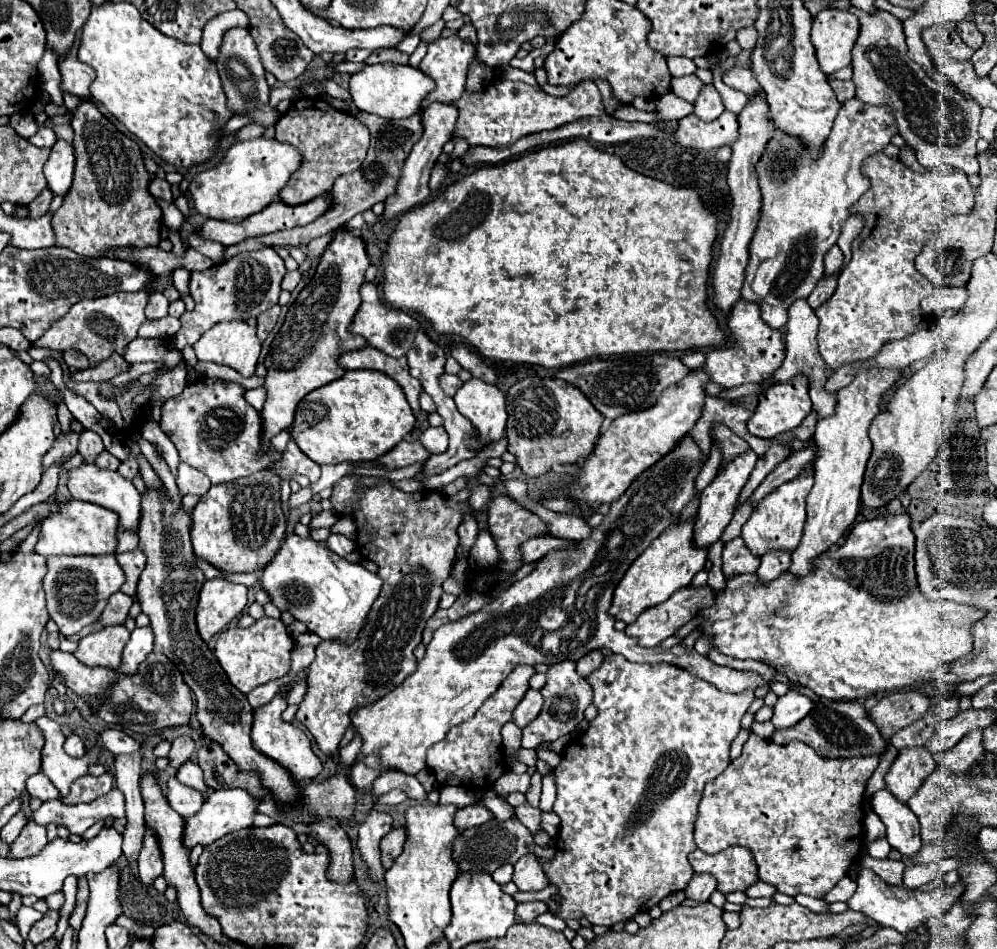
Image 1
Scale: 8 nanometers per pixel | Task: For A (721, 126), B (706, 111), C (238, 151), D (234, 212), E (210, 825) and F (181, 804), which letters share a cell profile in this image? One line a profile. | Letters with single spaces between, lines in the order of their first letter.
A
B
C D
E
F

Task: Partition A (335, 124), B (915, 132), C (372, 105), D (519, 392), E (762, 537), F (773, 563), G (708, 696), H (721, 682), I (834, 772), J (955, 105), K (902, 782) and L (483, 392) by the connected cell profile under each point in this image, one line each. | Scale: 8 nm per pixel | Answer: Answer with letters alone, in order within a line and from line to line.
A
B J
C
D
E
F
G
H
I
K
L

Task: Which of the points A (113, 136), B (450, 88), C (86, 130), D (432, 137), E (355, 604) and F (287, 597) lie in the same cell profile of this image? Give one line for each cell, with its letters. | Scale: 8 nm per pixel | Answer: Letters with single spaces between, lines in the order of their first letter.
A C
B
D
E F

